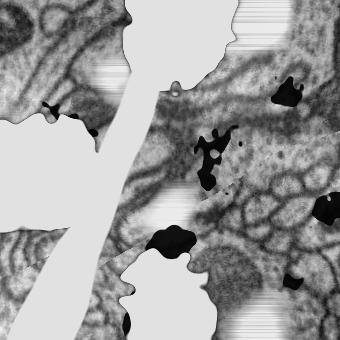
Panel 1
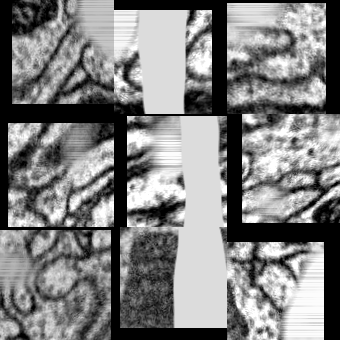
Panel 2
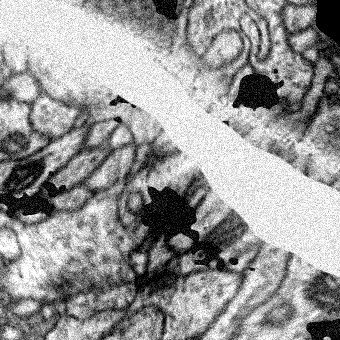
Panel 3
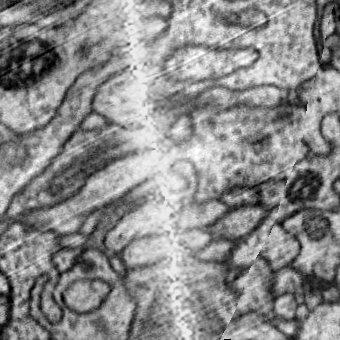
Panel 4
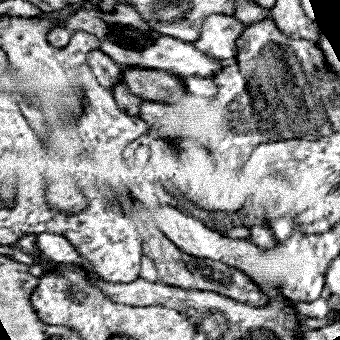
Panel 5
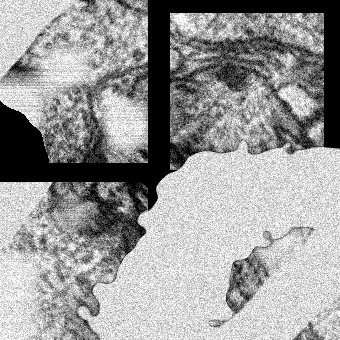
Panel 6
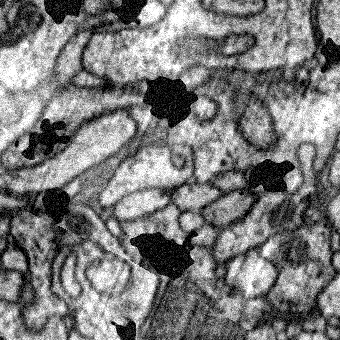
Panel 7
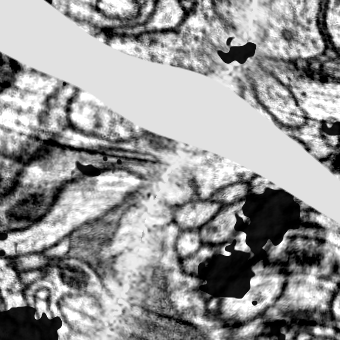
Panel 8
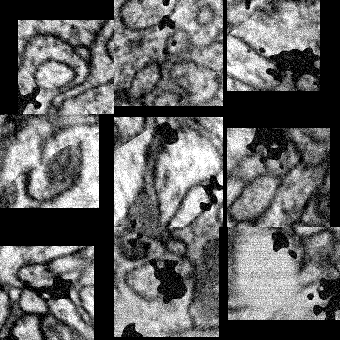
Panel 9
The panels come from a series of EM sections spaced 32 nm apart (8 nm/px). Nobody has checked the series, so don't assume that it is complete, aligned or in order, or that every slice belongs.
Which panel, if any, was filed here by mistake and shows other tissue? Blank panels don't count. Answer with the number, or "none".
6

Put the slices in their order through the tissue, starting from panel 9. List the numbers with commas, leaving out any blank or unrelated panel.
9, 8, 7, 5, 4, 3, 2, 1

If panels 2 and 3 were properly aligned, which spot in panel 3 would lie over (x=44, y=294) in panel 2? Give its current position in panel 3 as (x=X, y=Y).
(x=234, y=33)

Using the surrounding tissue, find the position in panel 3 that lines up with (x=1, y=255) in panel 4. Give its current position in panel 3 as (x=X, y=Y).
(x=304, y=69)

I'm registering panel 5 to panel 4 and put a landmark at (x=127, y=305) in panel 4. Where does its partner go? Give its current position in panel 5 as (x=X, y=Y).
(x=264, y=154)

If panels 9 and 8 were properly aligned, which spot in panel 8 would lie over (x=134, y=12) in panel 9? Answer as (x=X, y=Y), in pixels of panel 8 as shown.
(x=225, y=4)

